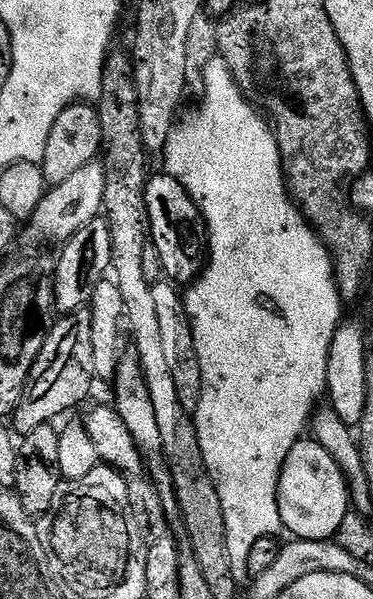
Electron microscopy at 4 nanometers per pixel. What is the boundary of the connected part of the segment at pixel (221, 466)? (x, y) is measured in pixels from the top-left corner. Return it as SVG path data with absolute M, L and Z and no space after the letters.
M212 57L207 63L207 68L203 71L203 100L199 103L199 108L196 111L191 111L187 116L184 114L181 121L176 122L171 128L171 132L167 137L167 143L163 146L161 158L165 166L166 174L172 175L177 181L181 181L183 188L189 193L189 197L197 205L197 209L203 215L203 221L207 224L207 241L205 244L206 254L209 256L207 266L203 268L203 274L190 284L185 291L185 306L187 309L187 316L191 318L191 328L193 329L193 341L195 342L195 352L197 353L197 361L201 365L201 397L197 409L193 413L195 421L195 428L197 429L197 437L201 441L201 453L205 457L205 465L207 472L213 477L213 485L217 489L217 497L221 497L221 509L225 513L225 533L227 534L227 552L231 554L232 560L246 561L249 557L249 549L253 549L253 545L257 545L257 541L268 538L269 531L267 531L267 491L274 492L279 485L279 474L285 465L285 457L289 453L289 449L293 449L293 445L304 438L305 432L308 430L312 414L316 407L320 406L321 400L327 395L327 366L329 365L329 349L333 345L333 337L341 326L341 320L344 318L343 306L345 300L339 294L339 286L335 284L335 263L331 260L331 254L327 252L327 246L320 239L318 233L315 232L314 227L307 222L302 211L295 206L294 199L287 193L287 181L283 178L283 162L279 153L279 146L275 140L275 133L271 129L270 122L252 104L247 102L247 98L241 93L241 89L235 83L235 79L229 73L229 69L225 65L225 61L218 57Z

